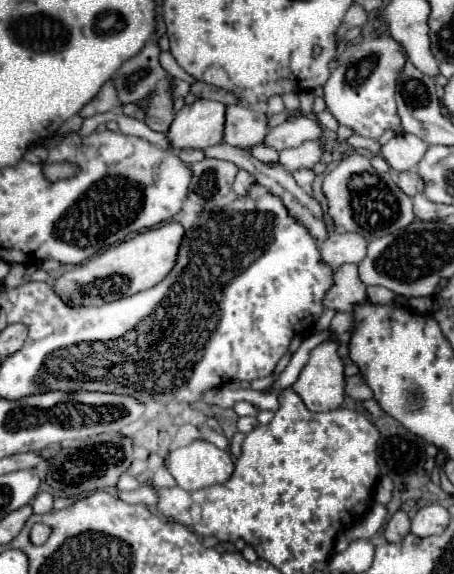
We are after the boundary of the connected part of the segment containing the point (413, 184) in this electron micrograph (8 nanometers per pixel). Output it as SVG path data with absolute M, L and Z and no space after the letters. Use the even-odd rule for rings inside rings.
M400 172L400 176L398 176L398 188L404 194L414 196L414 194L422 192L422 186L424 186L424 182L422 182L422 178L416 172Z

